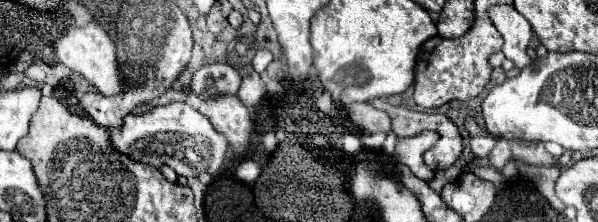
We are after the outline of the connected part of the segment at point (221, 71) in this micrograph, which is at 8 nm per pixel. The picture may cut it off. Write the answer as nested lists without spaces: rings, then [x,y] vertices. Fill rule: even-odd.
[[[209,62],[191,76],[189,84],[187,80],[185,82],[179,80],[177,86],[189,86],[193,92],[197,92],[197,96],[201,96],[203,90],[209,90],[207,94],[211,96],[213,94],[235,94],[241,86],[241,76],[227,62]]]

